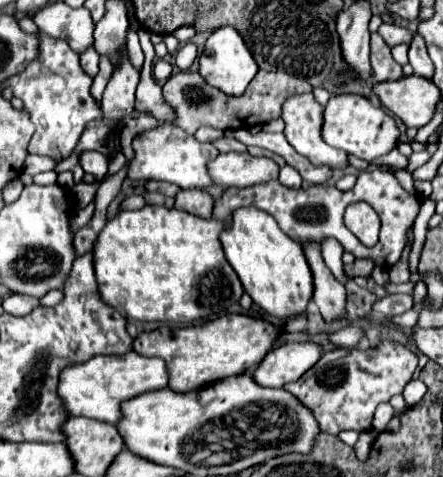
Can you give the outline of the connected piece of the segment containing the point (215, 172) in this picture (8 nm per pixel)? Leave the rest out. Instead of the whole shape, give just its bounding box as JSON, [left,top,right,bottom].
[209,154,279,186]

